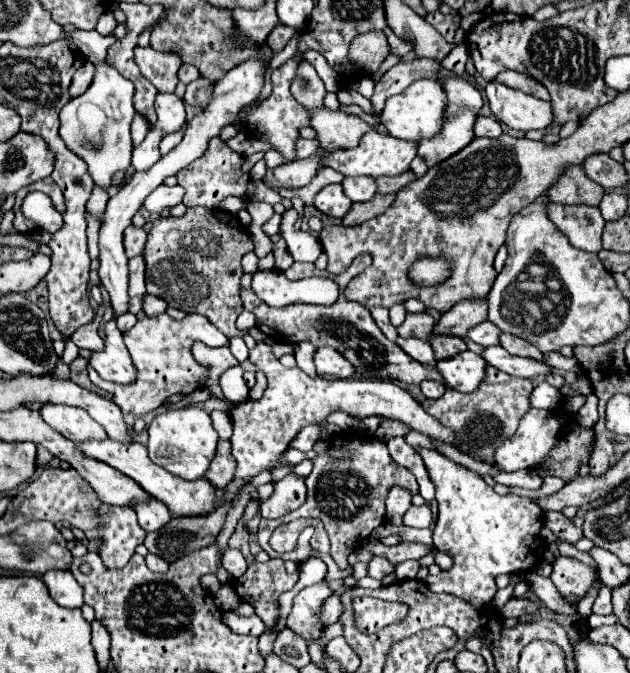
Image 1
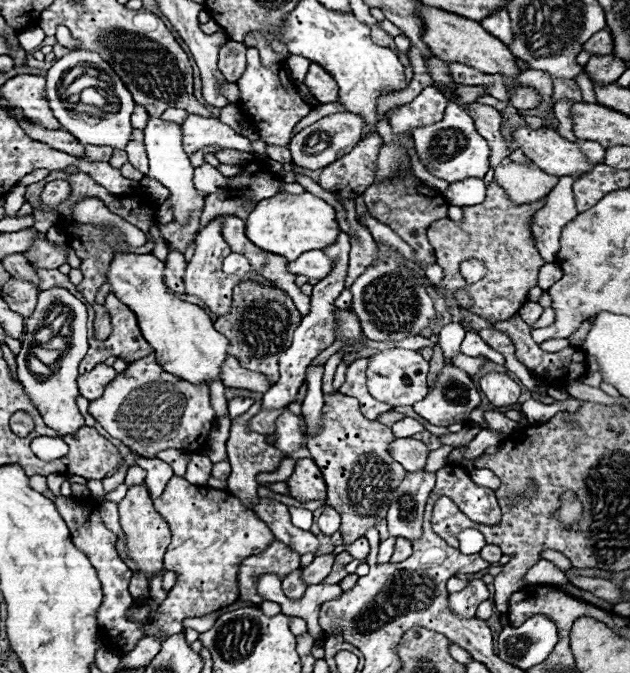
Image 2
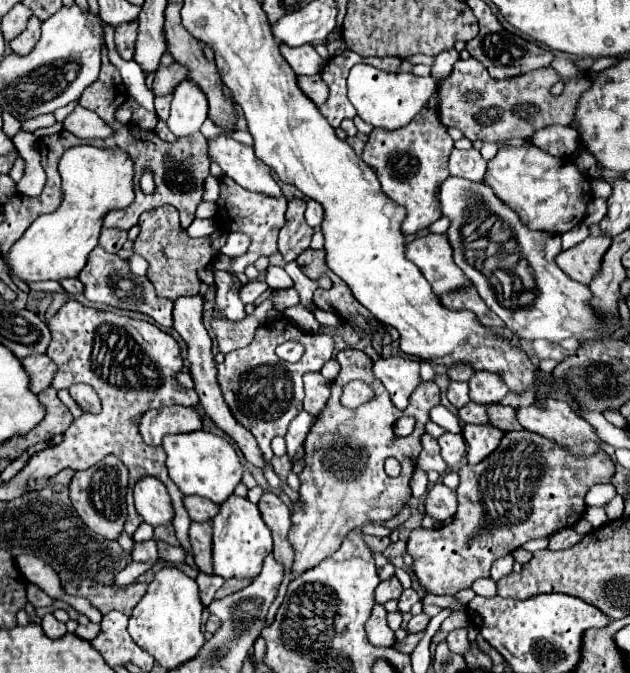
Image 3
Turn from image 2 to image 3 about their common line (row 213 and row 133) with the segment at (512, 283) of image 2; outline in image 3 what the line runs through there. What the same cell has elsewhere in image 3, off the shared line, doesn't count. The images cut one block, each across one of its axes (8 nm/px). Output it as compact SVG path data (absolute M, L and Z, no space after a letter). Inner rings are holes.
M458 60L454 64L452 74L442 82L442 102L440 102L440 120L444 126L456 126L462 130L466 138L482 140L500 144L510 138L524 138L528 140L534 136L534 132L550 126L550 124L562 124L570 126L576 116L578 100L580 96L592 86L592 82L584 76L578 80L570 80L560 96L552 96L550 88L558 82L558 74L554 68L542 68L534 70L510 80L494 80L486 68L476 60ZM464 90L480 90L484 96L478 102L464 102L462 94Z

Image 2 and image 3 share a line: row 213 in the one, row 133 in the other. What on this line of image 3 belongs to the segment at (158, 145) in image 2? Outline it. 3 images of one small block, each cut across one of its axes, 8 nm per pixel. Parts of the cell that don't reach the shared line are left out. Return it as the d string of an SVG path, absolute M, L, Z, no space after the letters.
M182 80L182 84L176 86L172 96L174 100L168 118L170 132L178 138L200 132L200 126L204 124L208 114L208 102L202 90L194 82Z

